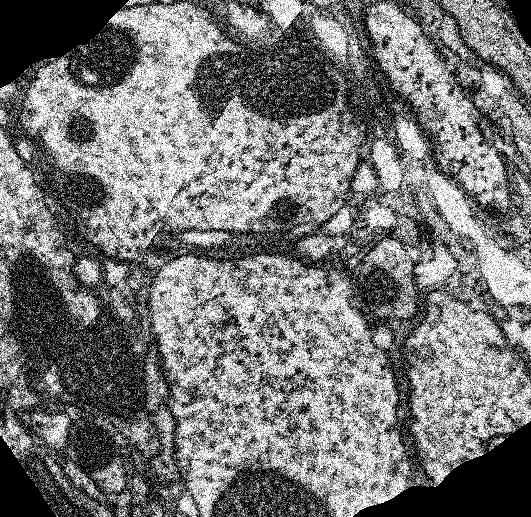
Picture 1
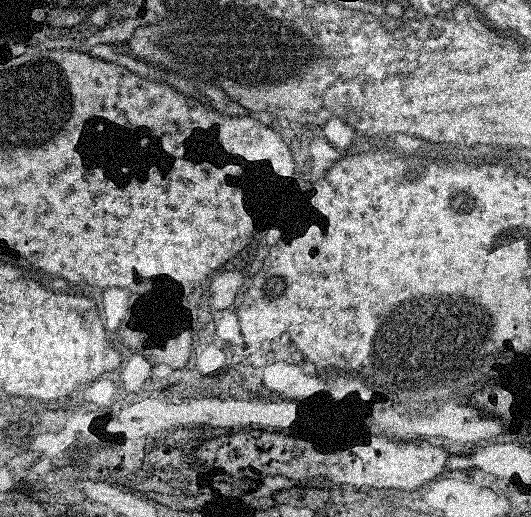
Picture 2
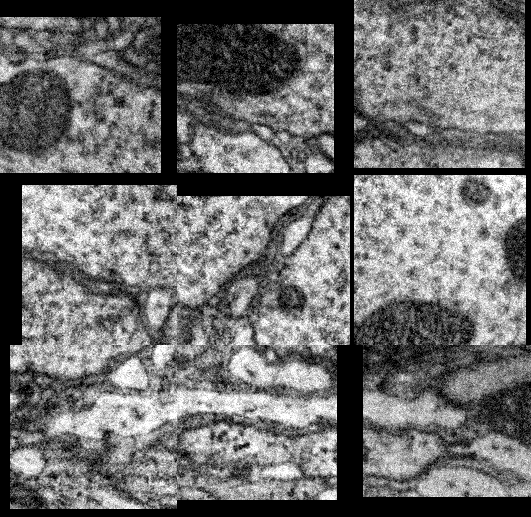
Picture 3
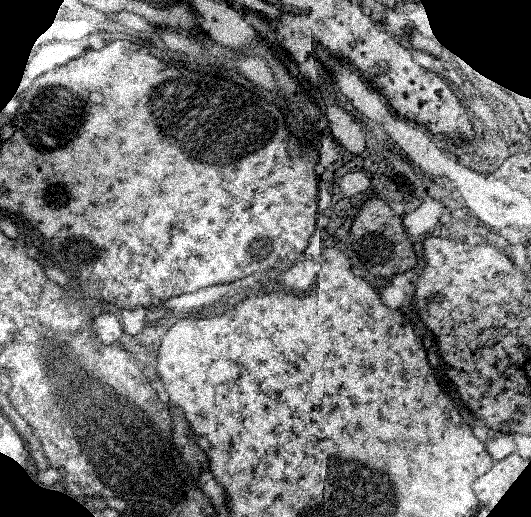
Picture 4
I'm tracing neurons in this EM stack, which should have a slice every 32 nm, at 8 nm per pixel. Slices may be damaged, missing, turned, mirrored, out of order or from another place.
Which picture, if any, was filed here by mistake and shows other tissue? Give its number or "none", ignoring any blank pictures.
none

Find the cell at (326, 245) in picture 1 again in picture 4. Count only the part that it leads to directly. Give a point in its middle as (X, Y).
(303, 274)

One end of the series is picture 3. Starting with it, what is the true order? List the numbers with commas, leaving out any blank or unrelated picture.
3, 2, 4, 1

